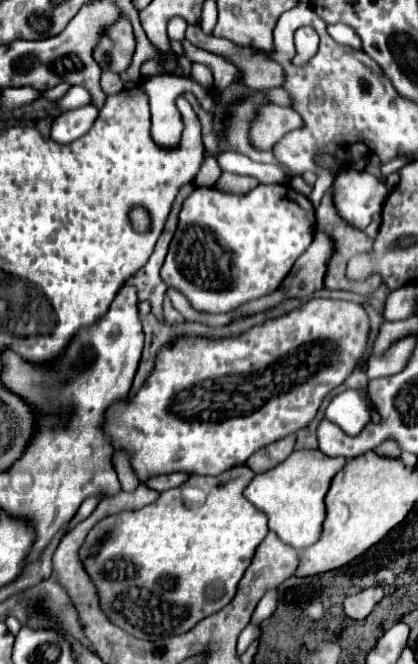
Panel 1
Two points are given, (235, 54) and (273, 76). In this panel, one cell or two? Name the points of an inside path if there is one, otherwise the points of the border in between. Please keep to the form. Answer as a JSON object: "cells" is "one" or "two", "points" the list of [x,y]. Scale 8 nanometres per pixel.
{"cells":"one","points":[[256,62]]}

